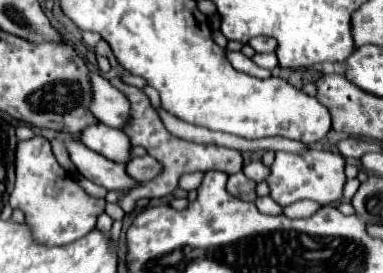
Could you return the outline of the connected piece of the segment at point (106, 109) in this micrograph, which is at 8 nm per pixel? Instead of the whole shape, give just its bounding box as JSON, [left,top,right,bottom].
[88,72,128,128]

